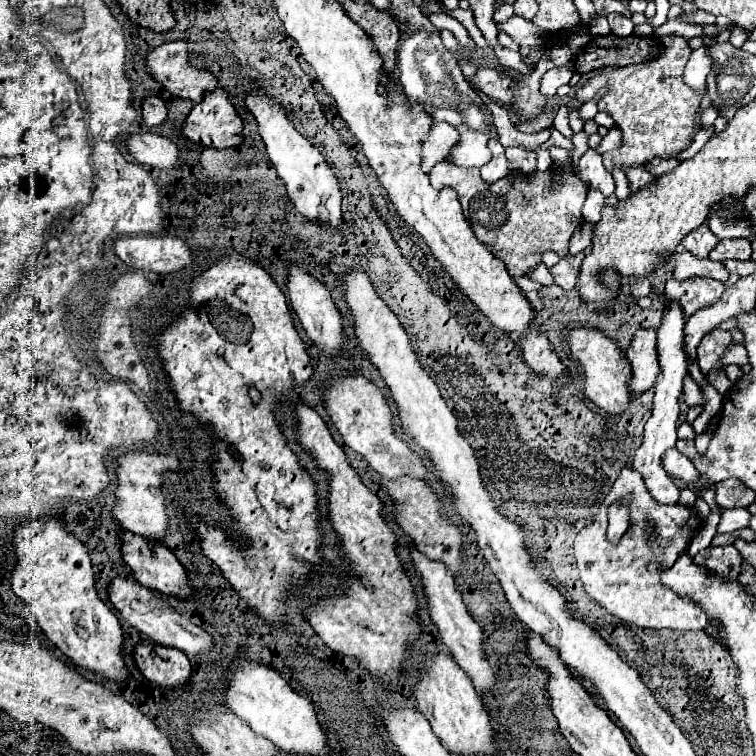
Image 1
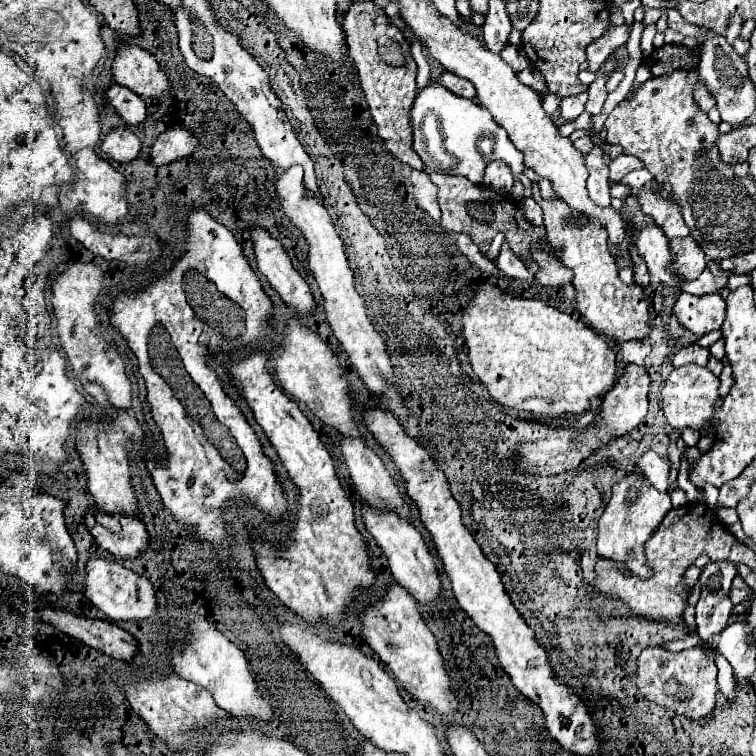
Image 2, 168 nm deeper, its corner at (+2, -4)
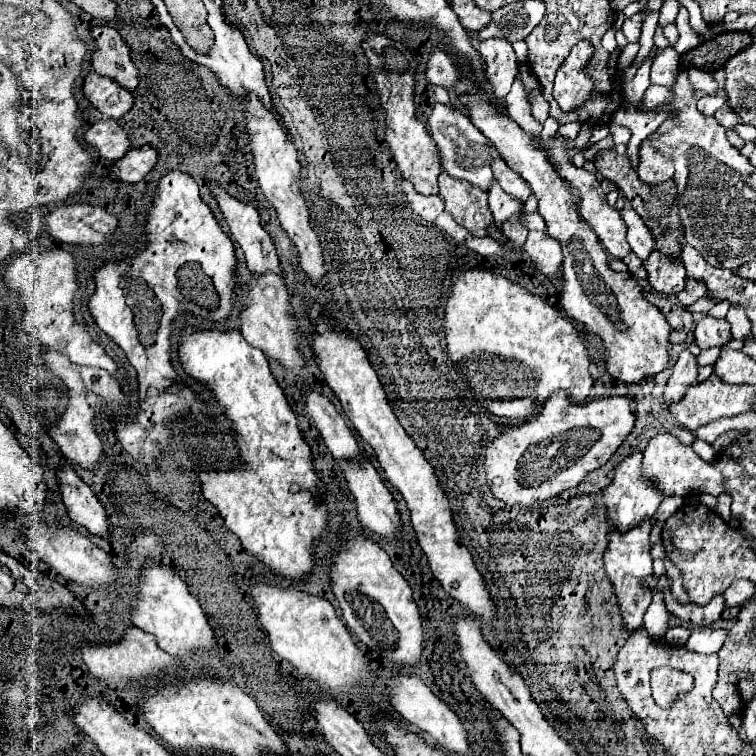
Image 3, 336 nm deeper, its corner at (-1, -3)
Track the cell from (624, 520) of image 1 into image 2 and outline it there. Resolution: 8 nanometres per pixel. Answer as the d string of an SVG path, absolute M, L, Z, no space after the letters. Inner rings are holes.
M638 471L626 473L612 487L612 499L608 501L604 513L598 521L598 553L606 559L626 563L626 569L640 577L650 577L652 569L646 565L644 541L656 531L662 517L670 509L672 509L672 501L670 501L668 493L660 493L658 489L654 489L648 483L648 479ZM628 493L636 493L636 499L628 501Z

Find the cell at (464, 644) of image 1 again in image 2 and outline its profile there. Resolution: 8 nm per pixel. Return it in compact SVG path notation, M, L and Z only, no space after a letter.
M364 505L364 523L368 527L368 531L374 535L376 543L382 547L382 551L388 557L388 567L394 575L394 579L420 603L420 605L432 605L436 601L440 601L442 597L442 581L440 581L440 573L438 573L438 565L424 541L424 537L414 529L412 523L396 517L394 513L376 513L374 509L370 509L368 505Z

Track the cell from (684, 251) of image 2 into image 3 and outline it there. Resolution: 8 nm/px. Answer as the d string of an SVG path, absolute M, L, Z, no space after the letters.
M653 250L643 266L647 270L647 282L655 292L679 294L683 290L685 268L681 266L681 262L671 262Z

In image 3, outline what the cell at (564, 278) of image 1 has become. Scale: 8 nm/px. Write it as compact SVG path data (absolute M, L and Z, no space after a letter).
M529 232L523 248L533 258L537 272L547 276L559 272L563 262L561 244L555 238L551 238L547 232Z

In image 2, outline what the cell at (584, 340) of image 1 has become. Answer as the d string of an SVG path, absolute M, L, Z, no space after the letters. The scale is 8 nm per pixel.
M484 283L464 311L462 329L474 373L502 405L548 417L586 413L590 399L604 397L616 381L616 353L608 341L542 301L510 297Z

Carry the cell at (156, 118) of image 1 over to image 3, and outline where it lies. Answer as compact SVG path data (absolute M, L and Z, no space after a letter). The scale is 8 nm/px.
M89 72L85 76L83 94L101 114L115 120L133 106L133 96L129 90L121 88L117 82L111 82L111 78L103 78L95 72Z

